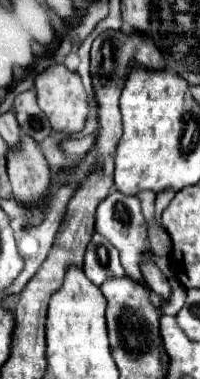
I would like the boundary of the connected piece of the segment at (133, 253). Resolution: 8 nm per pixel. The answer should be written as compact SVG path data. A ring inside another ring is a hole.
M113 189L103 199L103 203L99 203L99 207L97 207L95 231L101 233L105 239L109 239L113 247L117 247L117 251L121 253L121 263L125 267L125 273L137 281L143 281L139 263L141 263L143 251L149 249L149 241L147 241L147 223L145 223L143 213L141 213L139 199L135 195L123 195L121 191Z

